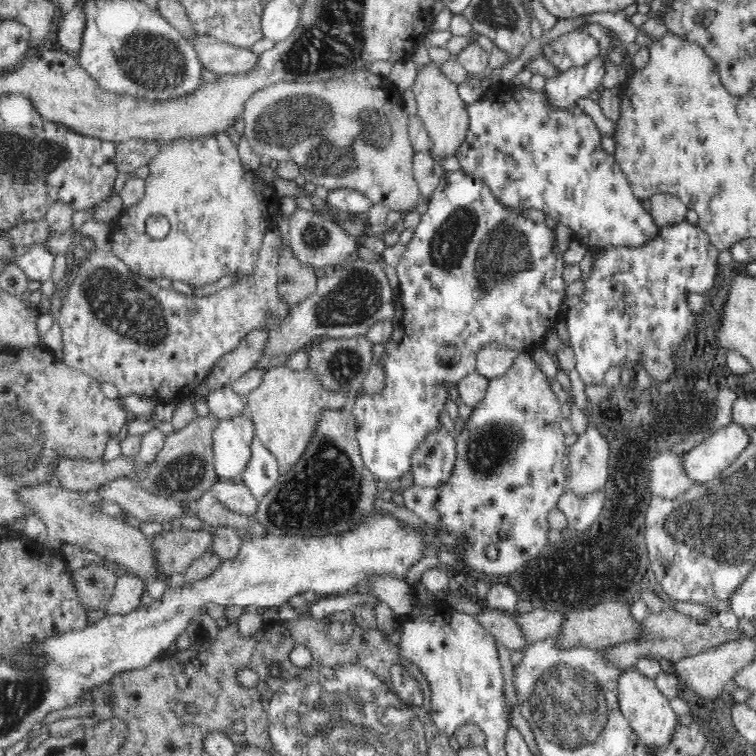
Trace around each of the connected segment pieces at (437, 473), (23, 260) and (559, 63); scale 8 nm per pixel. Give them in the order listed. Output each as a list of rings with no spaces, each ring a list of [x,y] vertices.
[[[434,428],[410,458],[413,482],[419,487],[438,488],[448,482],[456,462],[456,443],[444,428]]]
[[[35,243],[28,247],[28,251],[17,258],[17,266],[24,272],[28,281],[38,281],[44,283],[49,280],[55,256],[49,249],[44,247],[44,243]]]
[[[575,30],[556,37],[542,48],[543,56],[558,70],[567,71],[588,65],[599,56],[599,43],[584,30]]]

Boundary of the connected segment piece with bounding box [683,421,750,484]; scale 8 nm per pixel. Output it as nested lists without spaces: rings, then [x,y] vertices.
[[[732,421],[703,440],[683,456],[686,476],[696,484],[712,480],[728,468],[749,445],[750,435],[746,427]]]

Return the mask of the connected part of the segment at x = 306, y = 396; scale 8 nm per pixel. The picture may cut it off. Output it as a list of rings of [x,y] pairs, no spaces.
[[[280,367],[280,374],[266,382],[266,375],[259,386],[246,397],[246,408],[251,412],[255,434],[278,461],[279,472],[288,472],[304,454],[306,447],[318,428],[322,409],[345,409],[357,399],[356,394],[344,394],[341,391],[328,391],[322,387],[317,375],[309,368],[292,372]]]

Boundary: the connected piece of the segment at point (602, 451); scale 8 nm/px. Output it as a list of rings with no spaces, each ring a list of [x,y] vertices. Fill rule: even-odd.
[[[586,422],[583,431],[578,433],[577,441],[569,447],[569,453],[566,461],[570,466],[571,476],[568,478],[570,482],[570,490],[581,496],[586,494],[594,494],[600,488],[603,488],[606,480],[608,480],[608,442],[600,431],[594,426]]]

